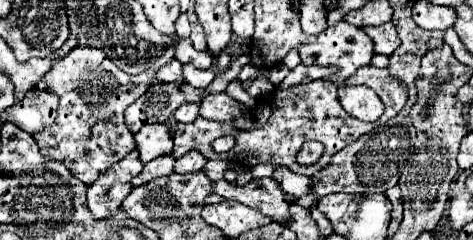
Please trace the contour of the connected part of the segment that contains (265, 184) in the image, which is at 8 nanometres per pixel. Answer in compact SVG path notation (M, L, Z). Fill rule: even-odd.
M212 160L206 162L202 172L208 174L208 178L212 180L214 194L226 200L236 200L244 206L250 206L252 210L258 210L264 216L270 216L278 224L290 222L288 202L284 200L284 192L274 178L252 180L248 186L238 188L236 184L230 184L220 176L220 162L212 162Z

